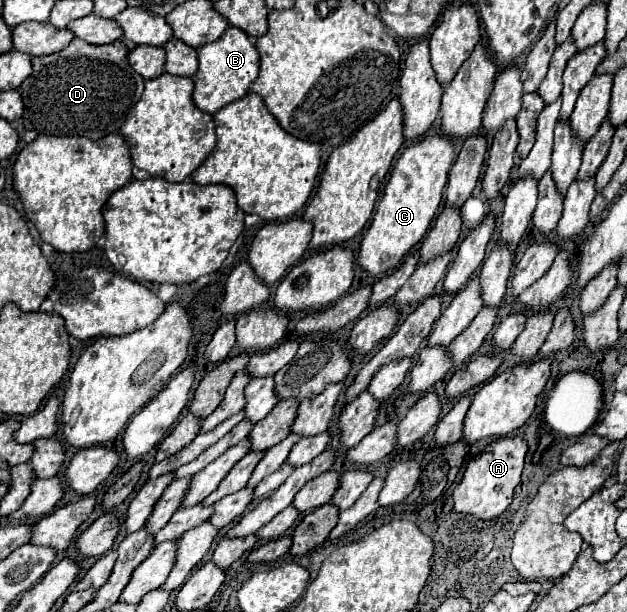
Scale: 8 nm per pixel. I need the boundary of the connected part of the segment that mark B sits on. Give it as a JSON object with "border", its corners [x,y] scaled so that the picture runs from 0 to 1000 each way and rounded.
{"border":[[[364,42],[360,52],[354,56],[354,62],[329,72],[325,78],[316,78],[316,114],[306,124],[309,170],[325,183],[341,186],[354,173],[392,157],[399,150],[402,134],[411,124],[411,108],[415,108],[415,88],[411,88],[405,69],[386,49]]]}

